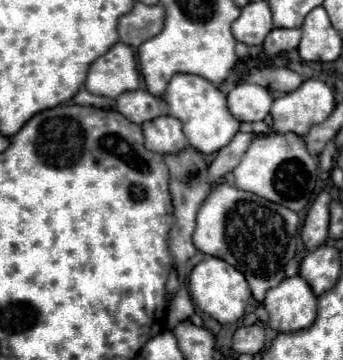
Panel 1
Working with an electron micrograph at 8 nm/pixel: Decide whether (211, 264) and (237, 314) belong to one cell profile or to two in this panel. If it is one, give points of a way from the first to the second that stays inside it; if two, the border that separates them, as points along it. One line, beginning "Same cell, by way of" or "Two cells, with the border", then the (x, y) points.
Same cell, by way of (219, 290)

